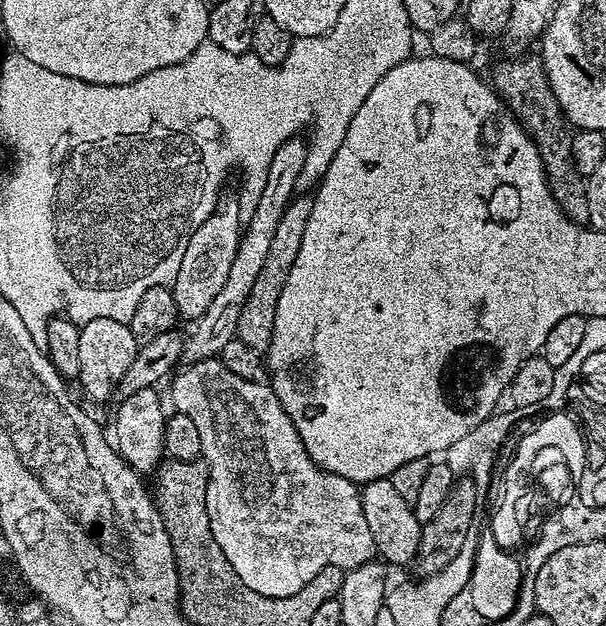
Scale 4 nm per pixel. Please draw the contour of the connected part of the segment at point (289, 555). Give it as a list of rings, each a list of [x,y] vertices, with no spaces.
[[[218,358],[197,361],[186,364],[182,369],[174,372],[173,378],[170,380],[171,399],[169,395],[169,403],[170,406],[172,403],[171,407],[176,412],[189,415],[190,420],[197,425],[198,434],[201,436],[201,459],[206,463],[209,473],[209,485],[207,486],[209,529],[213,529],[213,539],[217,541],[217,545],[221,545],[221,553],[225,553],[225,561],[229,561],[229,565],[233,565],[233,573],[237,573],[239,580],[249,589],[253,589],[253,593],[261,593],[261,597],[284,599],[293,597],[298,591],[305,589],[305,585],[309,585],[309,581],[313,581],[313,577],[317,577],[317,573],[321,573],[321,569],[339,567],[346,573],[355,567],[372,562],[376,558],[377,552],[373,533],[369,533],[369,525],[365,521],[365,509],[361,509],[360,488],[356,484],[350,483],[345,477],[337,477],[315,464],[313,457],[309,457],[293,421],[289,421],[289,413],[285,413],[285,409],[281,409],[281,401],[277,401],[277,393],[273,393],[273,389],[266,382],[259,382],[255,379],[237,377],[237,373],[229,373],[229,369],[225,369],[225,365]]]

